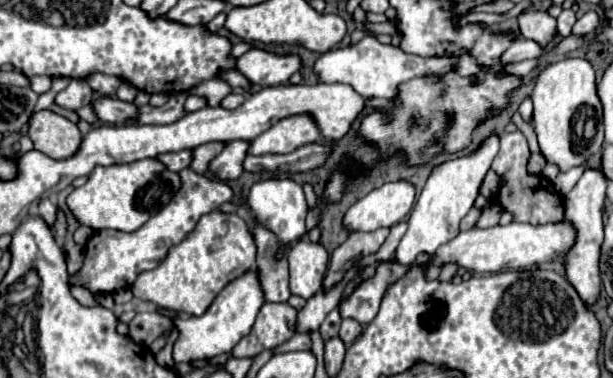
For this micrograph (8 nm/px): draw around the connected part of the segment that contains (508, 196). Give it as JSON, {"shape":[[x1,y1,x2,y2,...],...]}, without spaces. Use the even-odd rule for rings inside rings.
{"shape":[[515,130,511,134,501,136,501,148,499,148,499,152,497,152,495,160,493,160,493,166,491,166,491,170,495,170,501,176,501,182,503,182,497,196,495,196,495,202,505,212,513,214,513,222,525,222,525,224,541,226,541,224,565,220,563,198,555,190,555,186,545,176,527,172,529,156,531,156,531,152,529,152,527,138,523,136,523,132]]}

